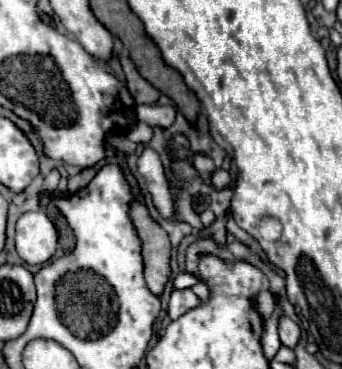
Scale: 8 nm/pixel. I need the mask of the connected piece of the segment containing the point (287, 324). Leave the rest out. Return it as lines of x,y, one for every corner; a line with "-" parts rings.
282,317
280,325
278,325
278,335
280,335
282,345
286,345
288,349
294,349
300,341
300,327
292,319

